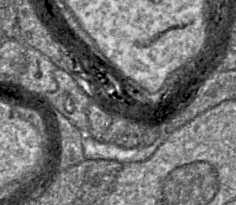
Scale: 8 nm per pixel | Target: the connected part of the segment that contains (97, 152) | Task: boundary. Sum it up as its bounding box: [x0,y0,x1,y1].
[83,127,165,164]

